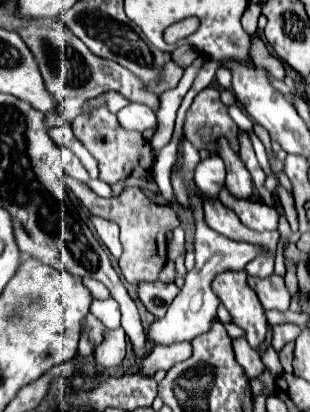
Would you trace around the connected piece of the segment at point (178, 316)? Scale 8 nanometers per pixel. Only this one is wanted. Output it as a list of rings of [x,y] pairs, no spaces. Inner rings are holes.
[[[196,194],[192,198],[192,212],[196,218],[196,268],[192,272],[188,272],[186,282],[184,282],[180,294],[176,296],[176,300],[170,304],[166,316],[156,320],[150,326],[148,338],[154,340],[156,344],[172,344],[172,342],[182,342],[182,340],[192,340],[194,336],[208,332],[212,328],[214,320],[218,318],[216,312],[218,312],[218,304],[220,304],[218,296],[211,289],[211,283],[216,274],[224,272],[224,270],[244,270],[246,264],[254,260],[254,256],[266,254],[266,248],[262,248],[262,246],[234,242],[234,240],[228,240],[228,238],[220,236],[218,232],[210,230],[204,222],[202,204],[204,204],[204,200]]]

